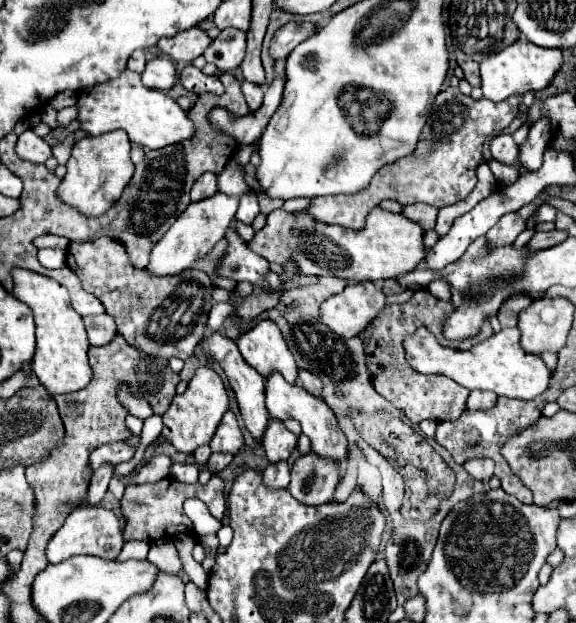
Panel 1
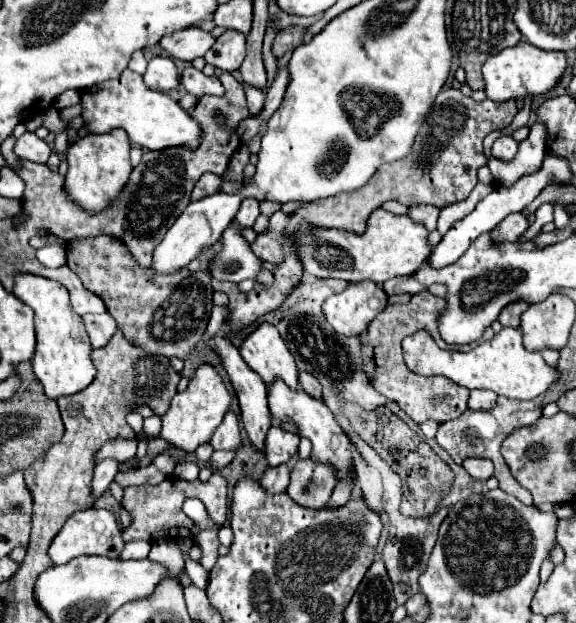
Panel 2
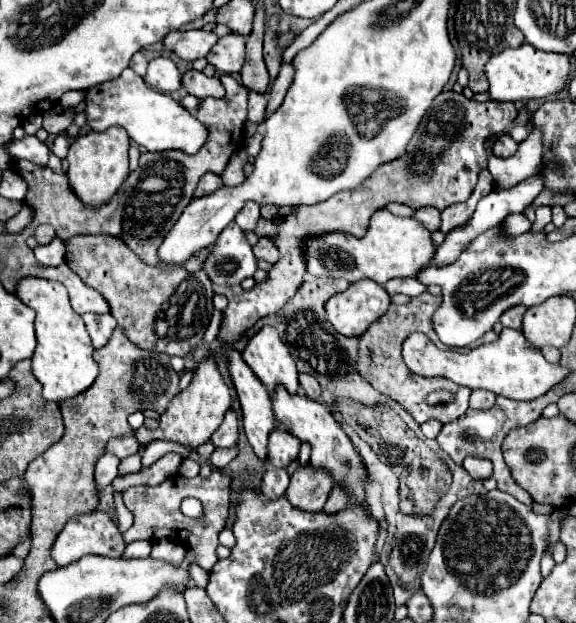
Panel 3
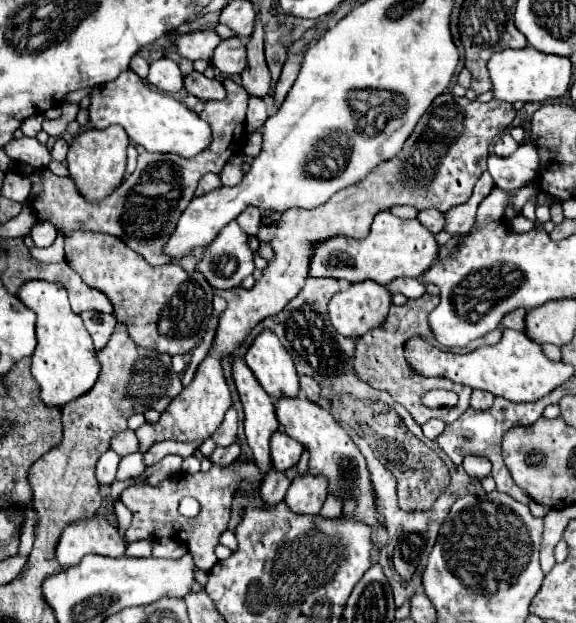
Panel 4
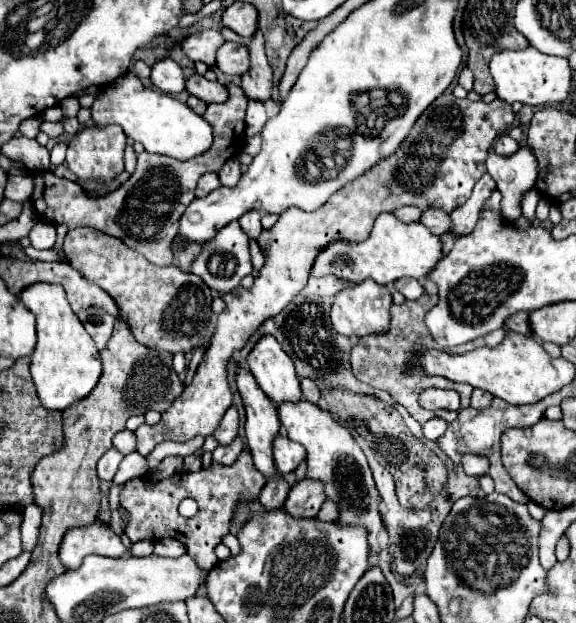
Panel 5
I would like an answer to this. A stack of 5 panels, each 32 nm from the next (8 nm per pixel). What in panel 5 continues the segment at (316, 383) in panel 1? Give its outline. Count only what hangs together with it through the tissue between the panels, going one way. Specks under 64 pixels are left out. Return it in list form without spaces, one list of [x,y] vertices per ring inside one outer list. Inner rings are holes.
[[[302,378],[300,384],[302,384],[302,396],[304,396],[308,402],[318,404],[318,400],[320,400],[320,390],[318,390],[316,382],[310,380],[310,378]]]

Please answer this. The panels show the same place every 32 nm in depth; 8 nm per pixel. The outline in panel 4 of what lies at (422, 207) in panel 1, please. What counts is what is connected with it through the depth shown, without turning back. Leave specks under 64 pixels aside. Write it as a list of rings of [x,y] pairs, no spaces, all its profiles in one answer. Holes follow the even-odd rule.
[[[436,208],[420,210],[420,212],[418,212],[418,220],[420,220],[432,234],[442,232],[442,228],[444,228],[444,216],[442,216],[442,212],[436,210]]]

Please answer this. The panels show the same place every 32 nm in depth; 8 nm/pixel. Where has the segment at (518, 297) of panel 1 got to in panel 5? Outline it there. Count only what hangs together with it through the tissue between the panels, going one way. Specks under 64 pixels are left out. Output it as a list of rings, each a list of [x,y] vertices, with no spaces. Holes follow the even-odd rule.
[[[516,312],[516,314],[512,314],[512,316],[508,316],[506,318],[506,322],[504,322],[504,326],[508,328],[508,330],[516,330],[516,332],[520,332],[520,334],[528,334],[530,336],[530,328],[528,328],[528,312]]]

